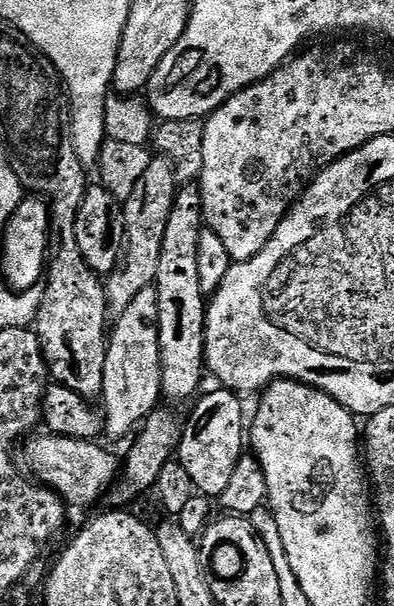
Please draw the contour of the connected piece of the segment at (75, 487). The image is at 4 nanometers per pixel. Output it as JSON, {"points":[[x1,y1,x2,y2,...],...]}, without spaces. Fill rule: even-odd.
{"points":[[54,434,39,435,32,435,22,445,23,456,31,467,30,475,52,492,58,492,63,497,64,505,72,509,85,508,89,504,97,503,102,498,103,491,114,482,115,476,117,480,120,475,120,461,115,461,114,454,106,452,101,446,102,443]]}

